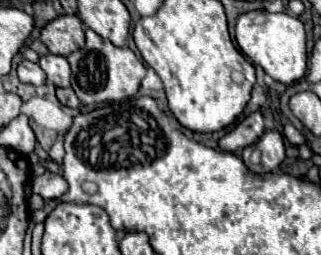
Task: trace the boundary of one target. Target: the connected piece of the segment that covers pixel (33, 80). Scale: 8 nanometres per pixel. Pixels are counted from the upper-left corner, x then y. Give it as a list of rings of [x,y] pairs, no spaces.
[[[23,59],[19,65],[17,65],[17,75],[23,83],[31,83],[31,85],[43,85],[45,79],[43,79],[43,71],[37,63],[31,63],[27,59]]]

